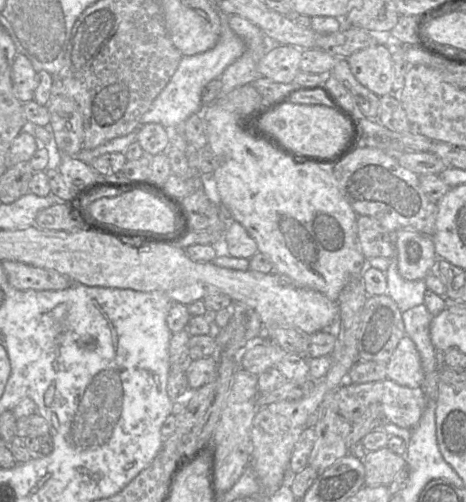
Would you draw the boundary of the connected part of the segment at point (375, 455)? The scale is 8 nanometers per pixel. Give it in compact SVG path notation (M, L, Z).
M386 447L366 452L362 458L365 468L365 486L388 486L395 476L406 467L405 456L400 456Z

